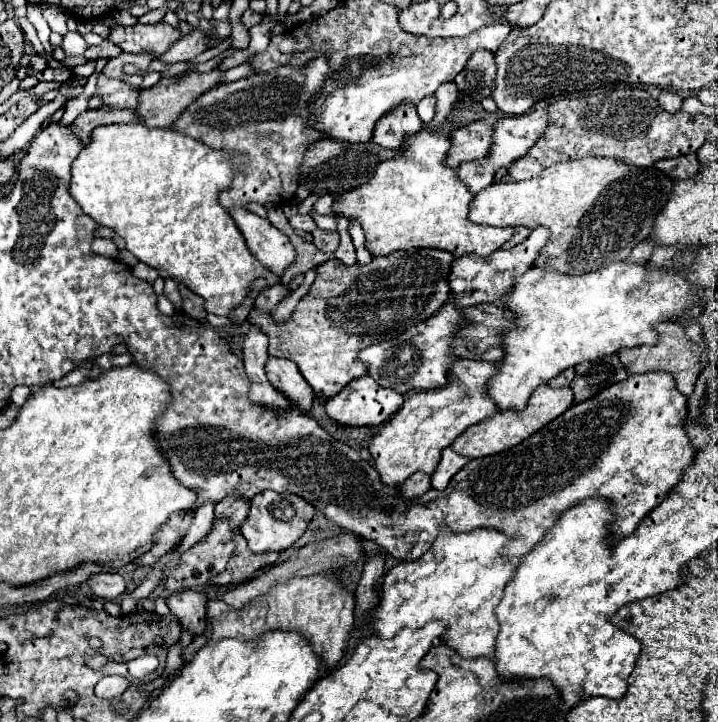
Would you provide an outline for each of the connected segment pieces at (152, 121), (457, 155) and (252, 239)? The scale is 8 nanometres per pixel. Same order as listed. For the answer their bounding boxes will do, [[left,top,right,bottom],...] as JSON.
[[136,70,220,128],[446,122,492,168],[228,208,296,276]]

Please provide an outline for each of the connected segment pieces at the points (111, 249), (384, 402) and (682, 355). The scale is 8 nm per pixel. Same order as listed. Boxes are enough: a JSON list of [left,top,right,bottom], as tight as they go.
[[92,238,118,258],[326,374,404,426],[618,322,702,396]]

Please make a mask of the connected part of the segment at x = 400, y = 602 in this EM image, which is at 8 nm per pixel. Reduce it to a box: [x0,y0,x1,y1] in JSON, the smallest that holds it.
[368,528,516,658]

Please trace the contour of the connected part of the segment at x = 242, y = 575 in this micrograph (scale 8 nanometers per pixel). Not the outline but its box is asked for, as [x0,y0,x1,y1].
[212,534,278,586]

